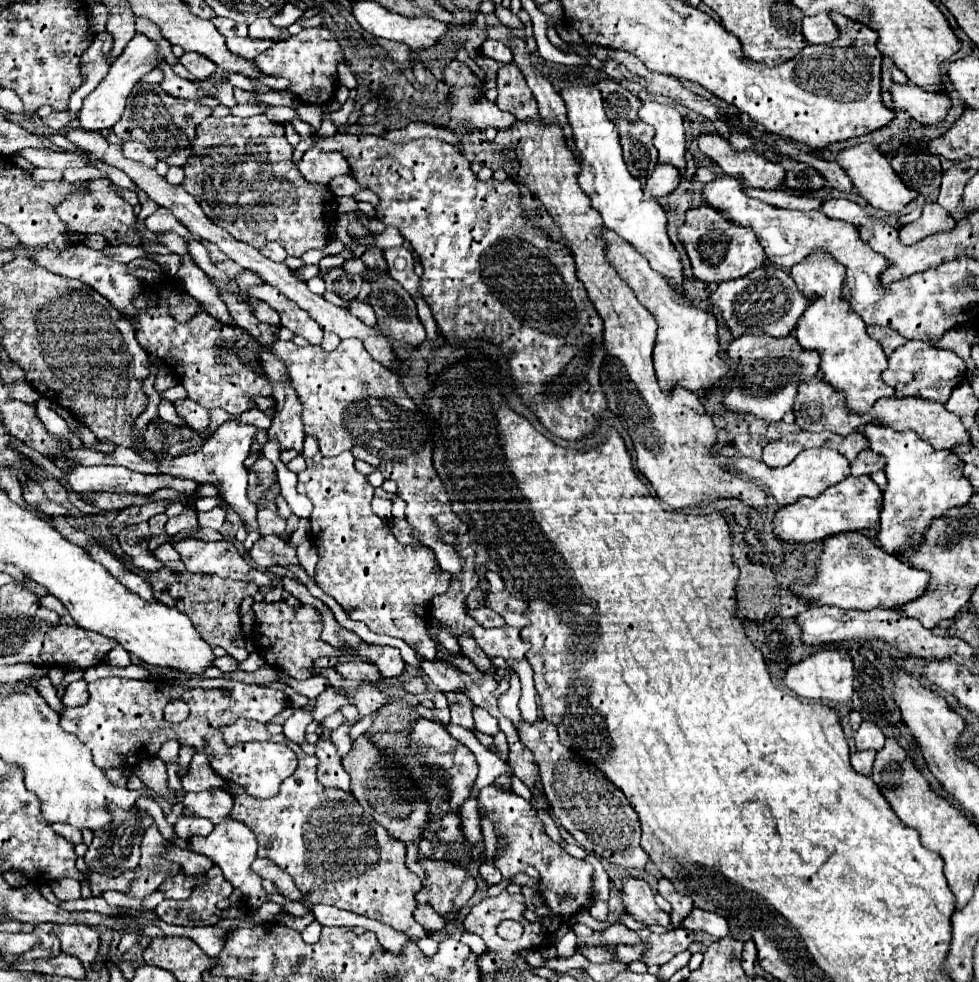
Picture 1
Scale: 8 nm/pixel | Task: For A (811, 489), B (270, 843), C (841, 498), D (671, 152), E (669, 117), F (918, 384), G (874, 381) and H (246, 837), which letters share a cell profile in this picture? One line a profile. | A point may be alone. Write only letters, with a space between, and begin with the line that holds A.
A
B
C
D E
F
G
H

